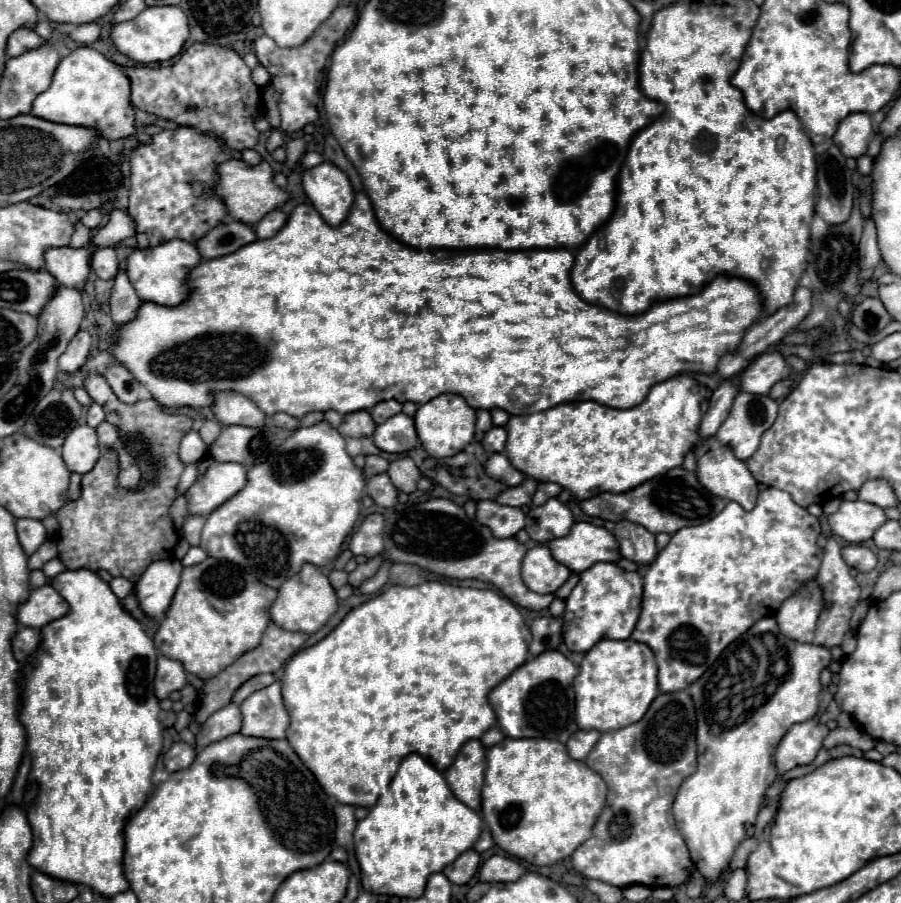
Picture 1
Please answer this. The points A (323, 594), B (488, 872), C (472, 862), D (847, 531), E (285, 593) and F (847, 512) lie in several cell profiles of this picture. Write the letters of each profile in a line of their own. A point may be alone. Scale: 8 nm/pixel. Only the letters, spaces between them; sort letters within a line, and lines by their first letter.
A E
B
C
D F

